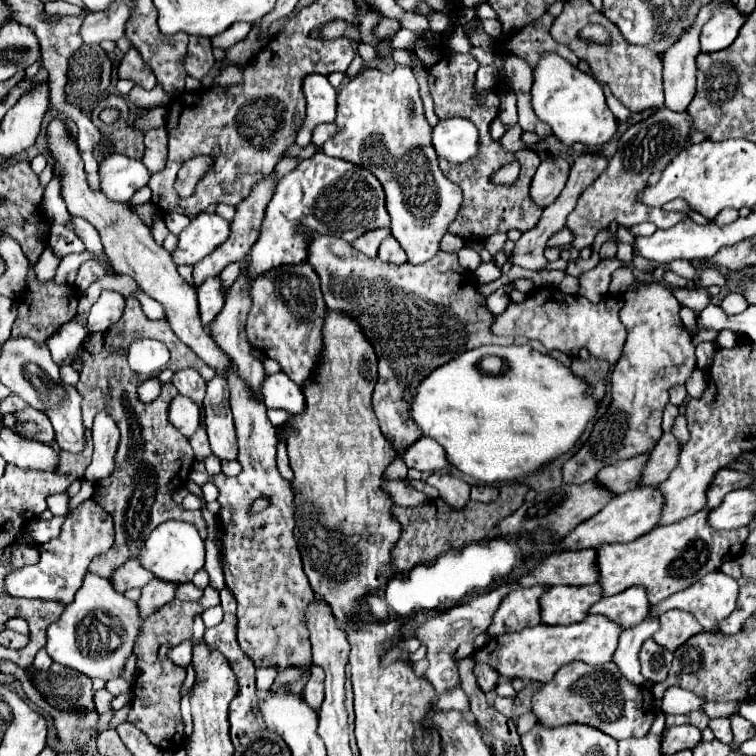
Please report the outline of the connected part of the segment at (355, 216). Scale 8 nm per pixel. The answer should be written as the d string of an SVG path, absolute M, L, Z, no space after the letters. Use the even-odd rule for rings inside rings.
M324 152L302 160L292 172L280 178L276 192L266 208L260 236L242 264L250 278L266 274L268 270L284 264L306 262L308 236L296 234L296 226L300 224L314 232L354 242L358 236L372 228L388 226L384 190L380 188L376 176L356 164L348 164L346 160L324 156Z

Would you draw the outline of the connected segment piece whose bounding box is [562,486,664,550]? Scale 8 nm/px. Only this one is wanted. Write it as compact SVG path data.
M648 486L648 488L634 488L628 490L620 496L614 496L604 510L600 510L596 516L584 520L582 524L578 524L564 540L564 550L586 550L586 548L598 548L602 544L612 544L612 542L632 542L638 536L648 534L652 528L656 528L658 520L660 520L660 508L664 504L664 498L660 496L660 492L656 492L656 488Z

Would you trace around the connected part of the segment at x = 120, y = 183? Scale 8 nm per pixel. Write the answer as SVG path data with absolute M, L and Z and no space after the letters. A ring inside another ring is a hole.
M114 154L100 164L100 190L112 200L128 202L136 190L148 186L150 176L142 162Z

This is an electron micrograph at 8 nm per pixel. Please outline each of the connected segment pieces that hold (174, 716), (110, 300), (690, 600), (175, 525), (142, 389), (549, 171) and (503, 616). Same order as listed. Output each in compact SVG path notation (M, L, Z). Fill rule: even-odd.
M206 588L200 602L180 602L172 600L166 606L162 606L156 614L152 614L140 628L140 634L136 638L136 654L140 658L138 670L140 676L136 678L132 686L132 702L130 702L130 714L128 722L132 722L136 728L140 728L154 746L160 750L170 748L182 748L184 746L184 722L180 716L180 688L186 678L186 668L180 668L168 660L168 650L184 640L192 640L192 620L194 614L204 612L206 608L218 606L220 596L214 588ZM138 684L138 686L136 686Z
M102 290L98 302L92 306L88 316L90 332L106 332L108 326L116 324L124 312L124 296L114 290Z
M718 570L718 572L712 572L712 574L704 576L704 578L700 578L696 584L688 586L686 590L680 590L680 592L676 592L676 594L668 596L664 602L660 602L660 604L656 604L656 606L650 606L648 616L652 614L654 618L658 618L658 616L664 614L666 610L678 608L678 610L690 612L690 614L704 626L704 630L718 630L718 622L724 620L726 616L730 616L730 612L734 610L734 606L736 606L736 596L738 596L738 582Z
M168 520L152 530L146 542L140 546L136 560L142 568L148 568L158 580L172 582L172 584L186 584L192 582L192 576L204 566L204 542L198 530L188 522Z
M156 376L148 378L144 384L138 386L138 400L140 402L152 402L152 400L156 400L158 394L160 394L160 388L162 388L162 382Z
M536 148L536 152L542 160L542 168L538 168L534 174L530 195L531 198L536 198L538 204L548 206L564 190L568 174L570 174L570 164L560 156L552 156L552 154L542 152L538 148Z
M544 586L512 588L512 592L500 602L496 616L492 618L492 624L488 628L488 634L494 638L500 634L520 632L522 628L540 624L538 598L544 590Z

